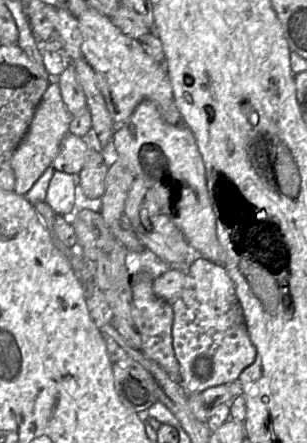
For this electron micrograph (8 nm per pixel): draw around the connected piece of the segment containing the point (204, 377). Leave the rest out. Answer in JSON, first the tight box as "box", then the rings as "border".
{"box":[172,257,256,394],"border":[[[197,257],[186,270],[181,294],[172,301],[173,349],[180,365],[179,383],[188,394],[235,383],[244,369],[256,358],[234,283],[224,266]]]}

